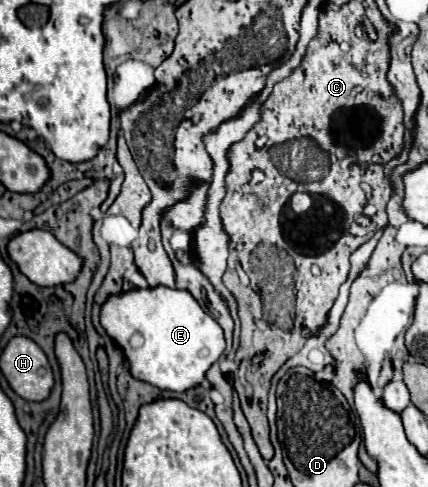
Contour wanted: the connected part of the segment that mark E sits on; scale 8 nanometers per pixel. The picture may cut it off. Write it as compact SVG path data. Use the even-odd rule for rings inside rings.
M154 286L154 288L132 288L128 292L110 294L100 308L100 324L114 340L114 344L122 350L126 362L130 364L130 374L136 380L158 386L160 390L176 390L184 392L192 386L204 382L206 370L220 358L224 352L224 334L218 322L206 314L196 298L188 290Z

